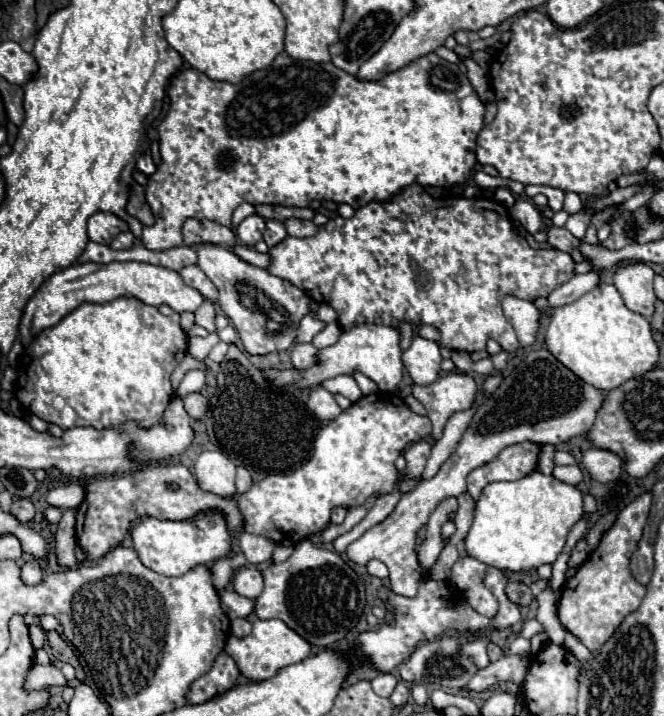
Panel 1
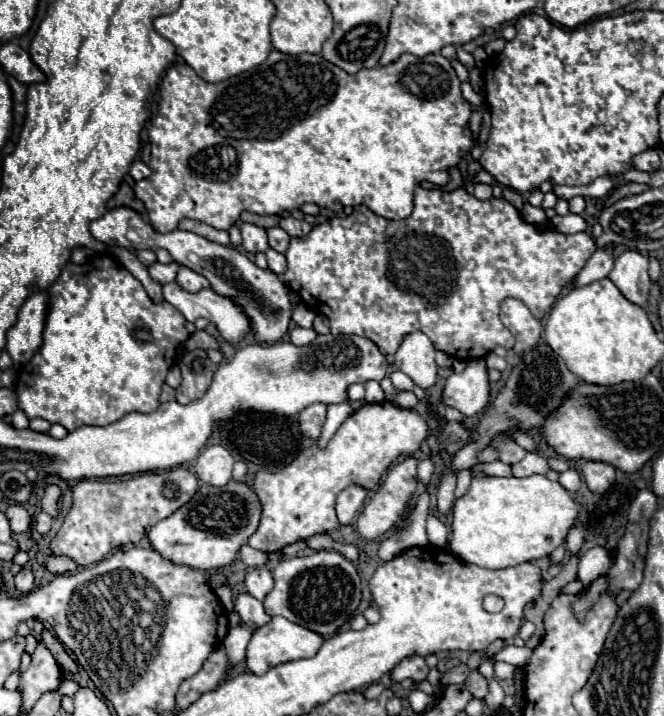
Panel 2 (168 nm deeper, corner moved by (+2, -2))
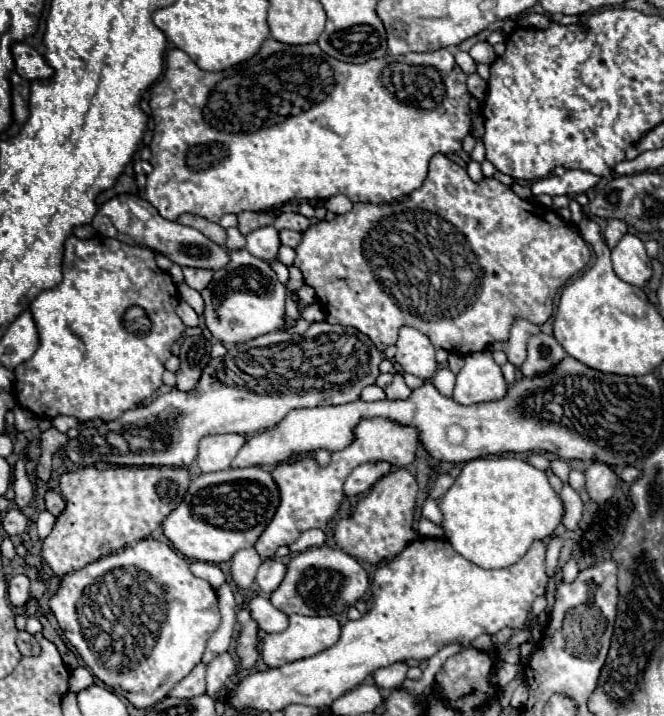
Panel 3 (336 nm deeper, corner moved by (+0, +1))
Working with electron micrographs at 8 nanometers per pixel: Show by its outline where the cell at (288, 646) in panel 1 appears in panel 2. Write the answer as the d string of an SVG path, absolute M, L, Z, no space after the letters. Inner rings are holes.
M275 616L269 624L257 628L255 634L251 636L251 642L247 646L247 666L255 674L265 674L269 668L273 668L277 664L315 656L319 652L319 648L323 646L323 642L325 642L325 638L321 634L317 634L305 626L299 626L283 616Z

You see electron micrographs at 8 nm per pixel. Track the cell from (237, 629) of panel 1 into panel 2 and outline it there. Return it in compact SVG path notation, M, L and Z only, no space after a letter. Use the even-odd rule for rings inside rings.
M243 624L235 626L235 628L229 628L229 632L227 632L225 640L223 640L229 672L245 660L245 648L249 644L249 638L251 638L251 630L245 628Z

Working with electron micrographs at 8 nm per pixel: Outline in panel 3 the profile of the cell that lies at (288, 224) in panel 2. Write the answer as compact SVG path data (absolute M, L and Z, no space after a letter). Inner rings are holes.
M281 213L275 223L273 223L275 229L293 229L293 231L299 231L303 233L307 227L309 227L309 219L299 215L299 213Z

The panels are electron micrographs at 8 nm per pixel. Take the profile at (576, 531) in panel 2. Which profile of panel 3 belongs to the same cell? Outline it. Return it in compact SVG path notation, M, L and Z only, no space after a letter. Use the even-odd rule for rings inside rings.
M571 557L565 565L563 565L563 573L561 573L561 579L565 581L565 583L571 583L575 577L577 577L577 573L579 573L579 567L577 567L577 561Z

